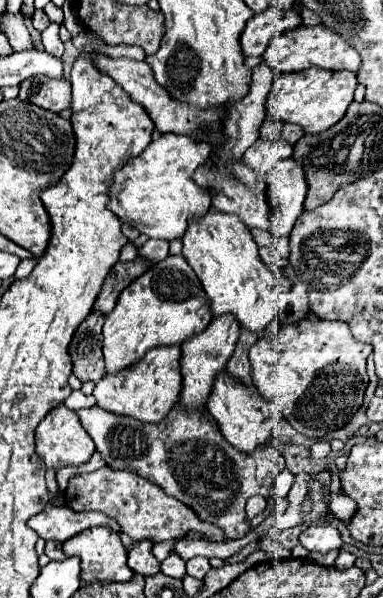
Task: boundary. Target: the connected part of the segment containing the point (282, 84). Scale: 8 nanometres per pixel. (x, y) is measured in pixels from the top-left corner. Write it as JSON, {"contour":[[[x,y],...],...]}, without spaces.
{"contour":[[[309,68],[303,72],[277,74],[275,82],[267,94],[267,114],[277,122],[293,122],[303,128],[305,134],[321,134],[337,124],[347,106],[353,102],[353,92],[357,88],[357,76],[343,72],[329,72],[323,68]]]}

